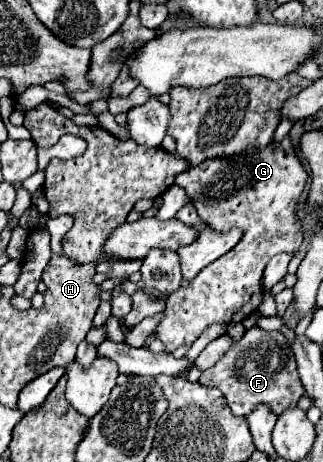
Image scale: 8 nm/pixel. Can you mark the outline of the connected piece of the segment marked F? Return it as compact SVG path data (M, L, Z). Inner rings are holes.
M262 328L248 330L242 340L216 366L202 372L200 384L218 388L228 400L228 406L234 416L246 416L258 404L266 404L274 414L280 414L286 408L296 406L304 392L296 370L296 358L290 346L284 342L284 334L266 332ZM262 354L272 354L272 358L266 358L262 362Z

